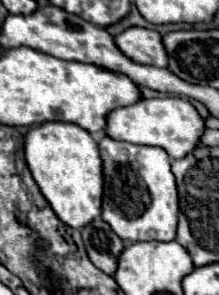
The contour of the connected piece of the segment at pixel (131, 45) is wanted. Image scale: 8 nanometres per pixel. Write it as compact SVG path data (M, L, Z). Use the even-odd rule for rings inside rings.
M130 27L114 37L116 45L136 63L166 67L168 55L164 51L162 35L158 31L150 31L144 27Z

